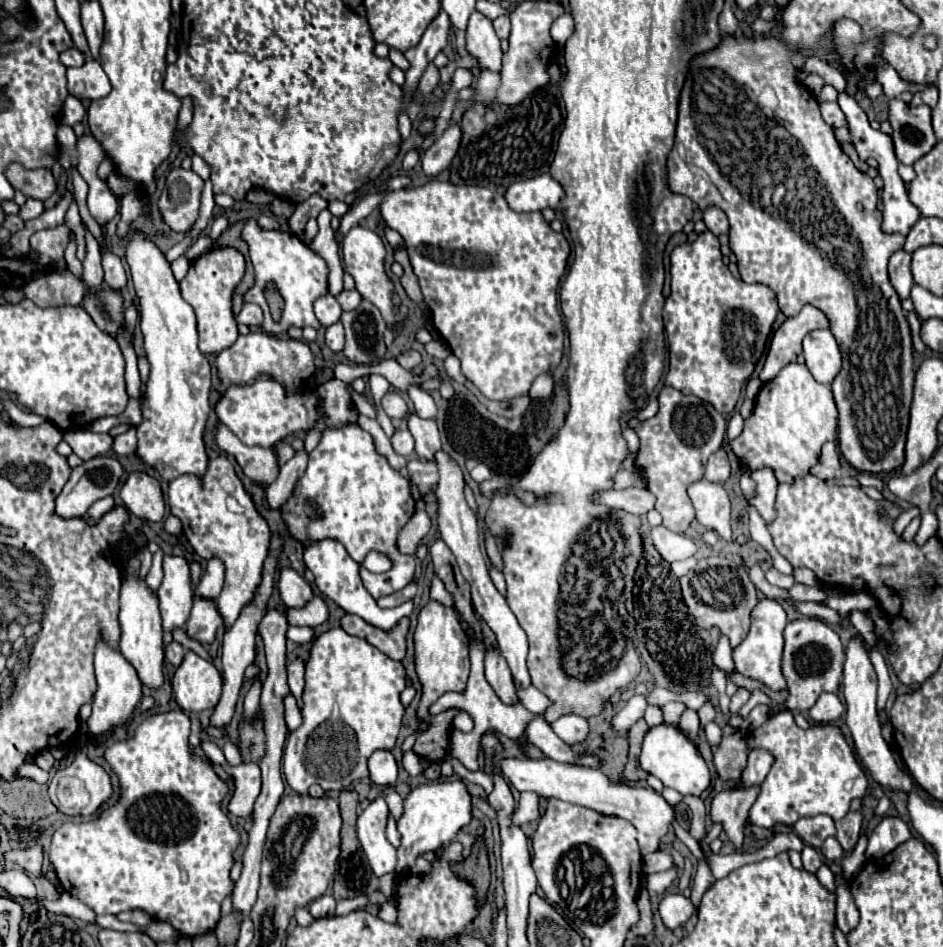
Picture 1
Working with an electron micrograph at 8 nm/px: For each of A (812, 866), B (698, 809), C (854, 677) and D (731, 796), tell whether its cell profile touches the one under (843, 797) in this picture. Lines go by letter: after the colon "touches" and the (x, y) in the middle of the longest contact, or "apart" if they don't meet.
A: apart
B: apart
C: touches (860, 763)
D: touches (749, 810)

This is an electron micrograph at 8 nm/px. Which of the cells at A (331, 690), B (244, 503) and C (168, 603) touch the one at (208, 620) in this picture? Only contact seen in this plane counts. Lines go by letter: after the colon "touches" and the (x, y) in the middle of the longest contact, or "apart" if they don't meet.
A: apart
B: touches (218, 612)
C: touches (190, 612)

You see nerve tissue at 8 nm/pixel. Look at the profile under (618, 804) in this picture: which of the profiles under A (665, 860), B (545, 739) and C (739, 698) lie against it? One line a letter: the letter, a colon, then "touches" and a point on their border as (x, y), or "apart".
A: touches (652, 851)
B: touches (571, 763)
C: apart

